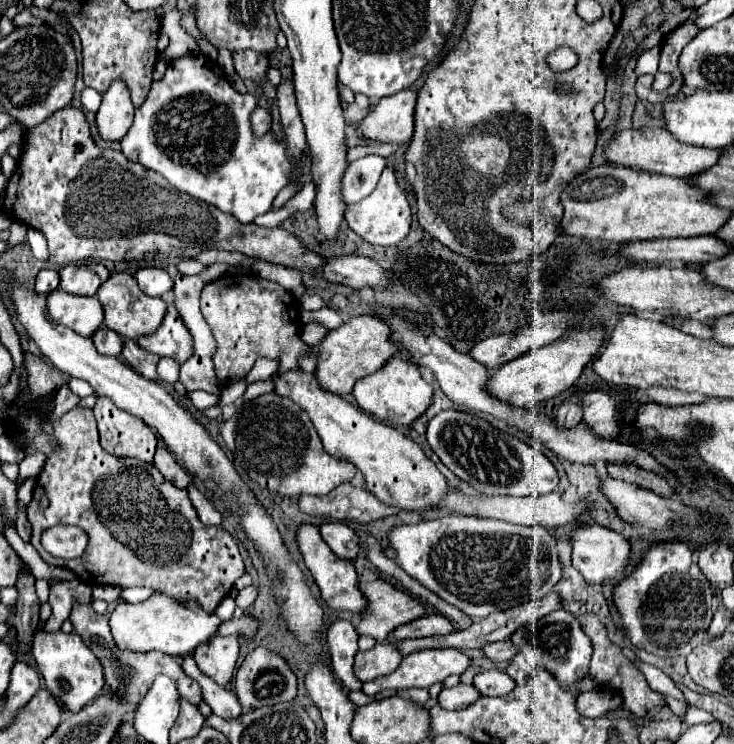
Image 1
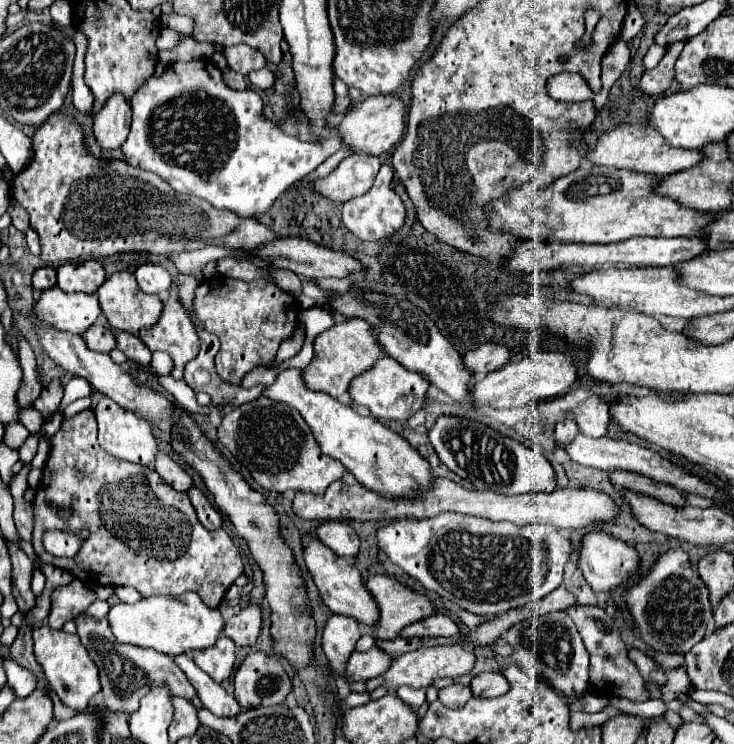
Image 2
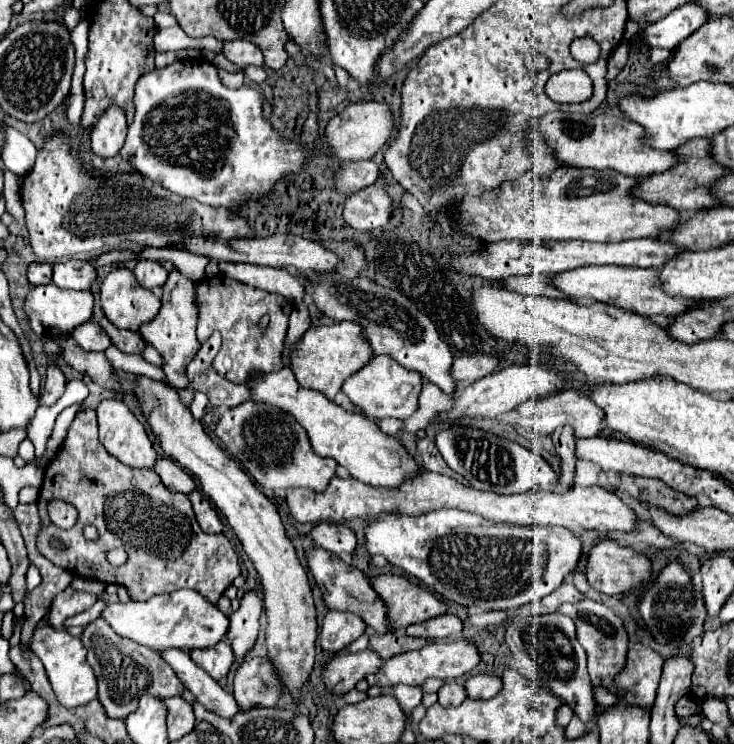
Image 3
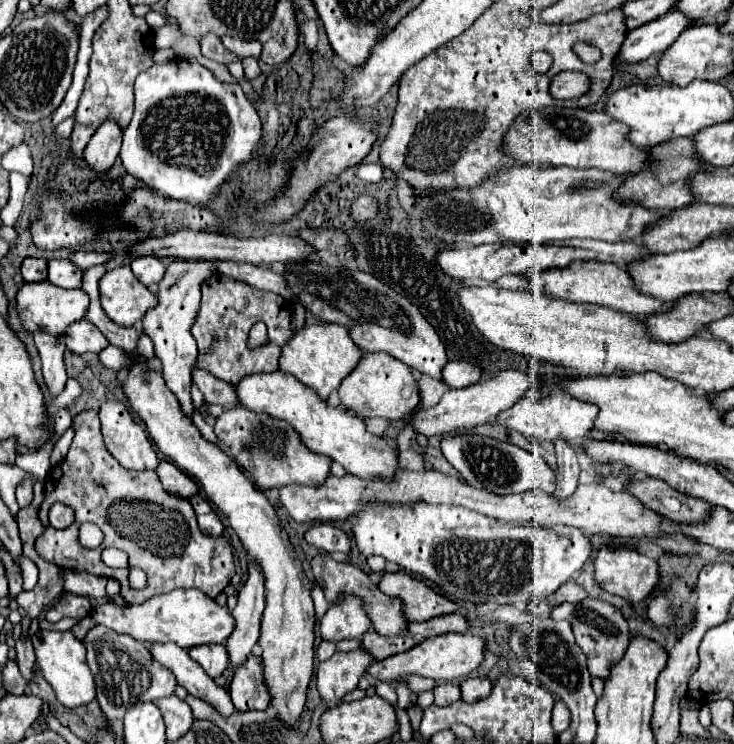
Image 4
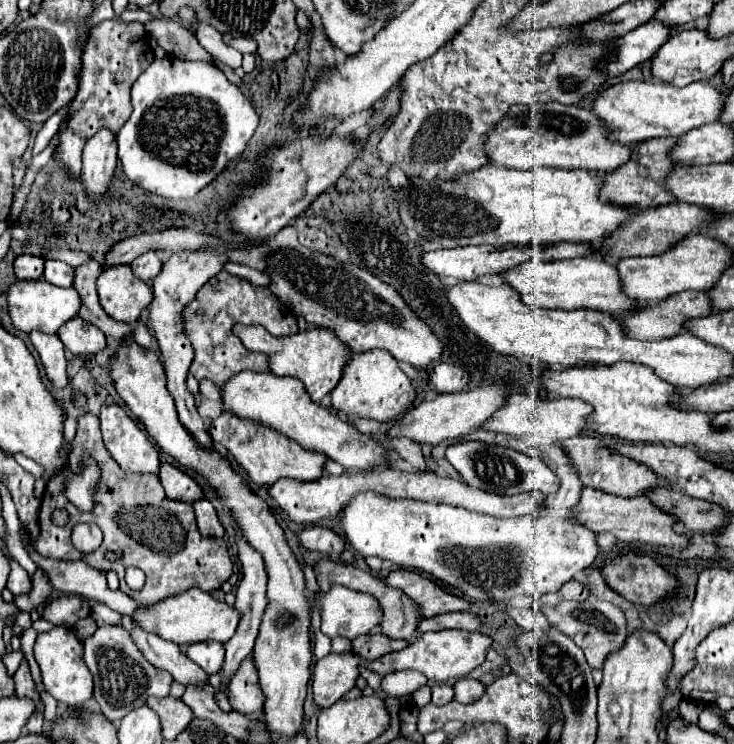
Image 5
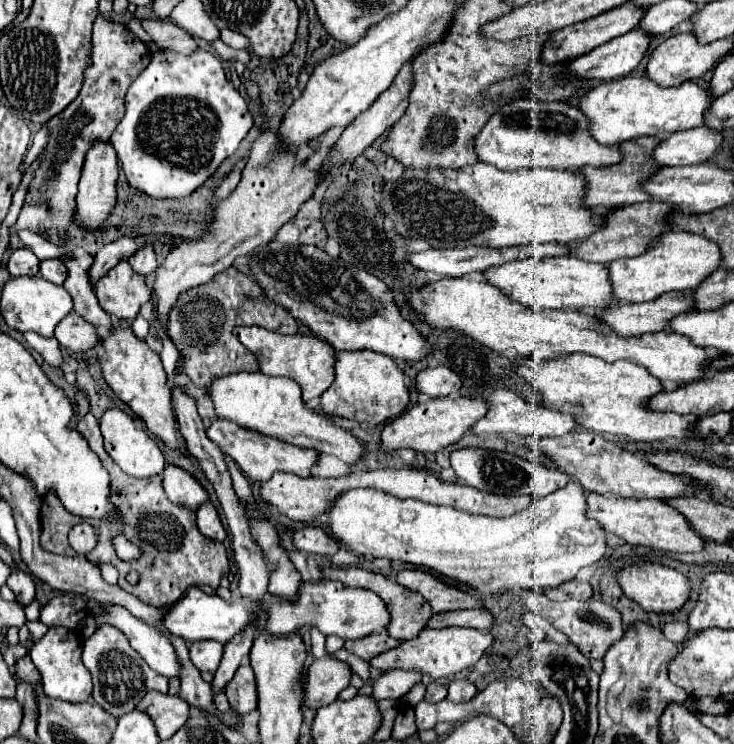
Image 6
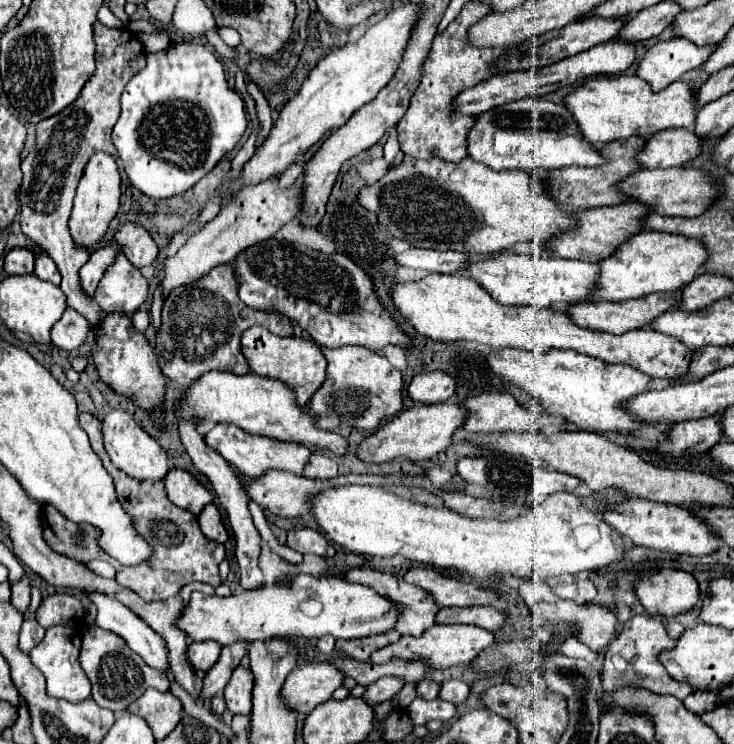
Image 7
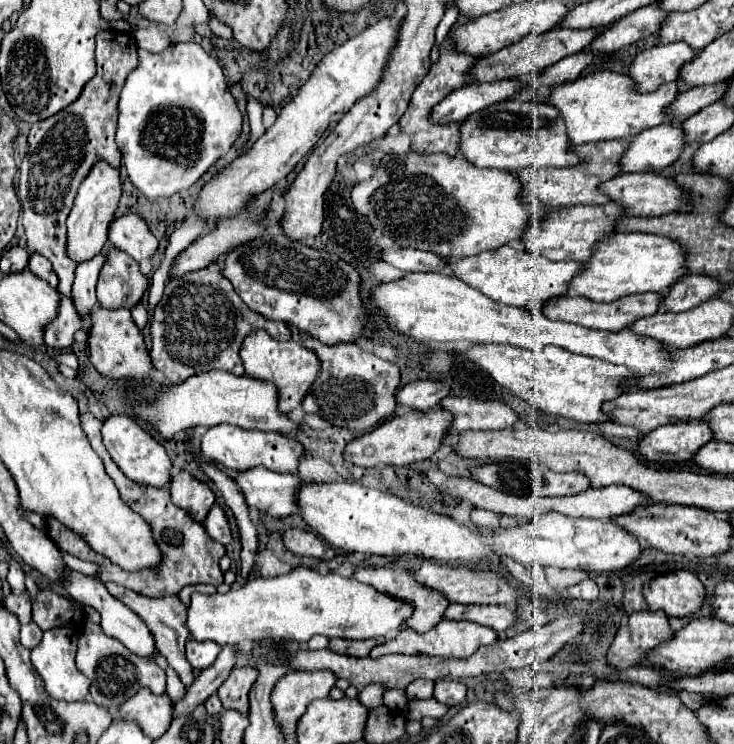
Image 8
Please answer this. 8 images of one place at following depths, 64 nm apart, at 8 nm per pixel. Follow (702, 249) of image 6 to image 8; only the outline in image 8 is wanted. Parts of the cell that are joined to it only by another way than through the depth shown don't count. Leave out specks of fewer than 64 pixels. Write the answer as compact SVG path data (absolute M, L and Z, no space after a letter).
M622 234L608 236L604 244L600 242L594 250L596 254L586 264L586 272L576 276L570 284L572 296L584 296L596 302L614 302L622 296L630 294L644 294L644 292L668 292L668 288L688 274L686 266L686 250L666 238L656 234Z

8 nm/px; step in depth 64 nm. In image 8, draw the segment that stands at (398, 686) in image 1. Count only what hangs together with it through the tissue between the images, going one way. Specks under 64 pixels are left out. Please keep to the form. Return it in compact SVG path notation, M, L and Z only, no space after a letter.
M442 620L440 624L436 624L432 630L418 634L414 630L402 628L398 638L390 640L390 642L382 642L378 644L372 652L370 658L380 658L386 654L426 654L426 656L442 656L442 658L468 658L472 656L480 646L488 646L496 642L496 632L492 628L480 626L476 622L454 622L454 620Z

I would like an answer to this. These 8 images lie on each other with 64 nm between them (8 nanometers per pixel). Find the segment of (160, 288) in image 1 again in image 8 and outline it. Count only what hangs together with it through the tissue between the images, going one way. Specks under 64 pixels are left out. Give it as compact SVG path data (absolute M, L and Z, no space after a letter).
M126 214L109 226L108 239L118 250L132 256L136 262L148 260L158 250L158 240L136 214Z

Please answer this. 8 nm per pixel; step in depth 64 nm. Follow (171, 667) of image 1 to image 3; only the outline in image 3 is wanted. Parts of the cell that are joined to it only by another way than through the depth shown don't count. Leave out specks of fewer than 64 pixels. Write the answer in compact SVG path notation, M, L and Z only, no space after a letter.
M102 618L86 624L80 640L88 650L88 662L98 678L98 700L110 718L126 718L138 708L138 698L144 694L170 698L180 696L186 690L176 672L164 662L160 652L116 636L116 632Z

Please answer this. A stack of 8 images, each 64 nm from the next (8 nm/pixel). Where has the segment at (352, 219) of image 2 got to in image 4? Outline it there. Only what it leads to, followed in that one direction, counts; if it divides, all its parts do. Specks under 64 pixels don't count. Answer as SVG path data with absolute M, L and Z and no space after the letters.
M358 196L352 206L350 206L350 216L356 222L366 222L366 220L374 220L378 216L378 202L374 196Z

